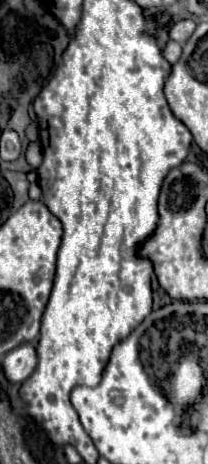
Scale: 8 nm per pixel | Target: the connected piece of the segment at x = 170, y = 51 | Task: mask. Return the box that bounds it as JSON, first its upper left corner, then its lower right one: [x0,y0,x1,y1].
[163,41,181,65]

